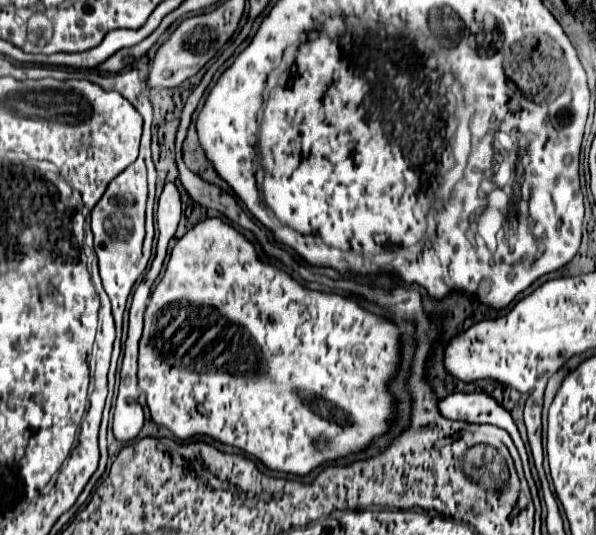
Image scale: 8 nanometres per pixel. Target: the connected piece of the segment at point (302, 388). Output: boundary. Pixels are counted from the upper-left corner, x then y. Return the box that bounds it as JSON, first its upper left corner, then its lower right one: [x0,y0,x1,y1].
[139,219,399,475]

